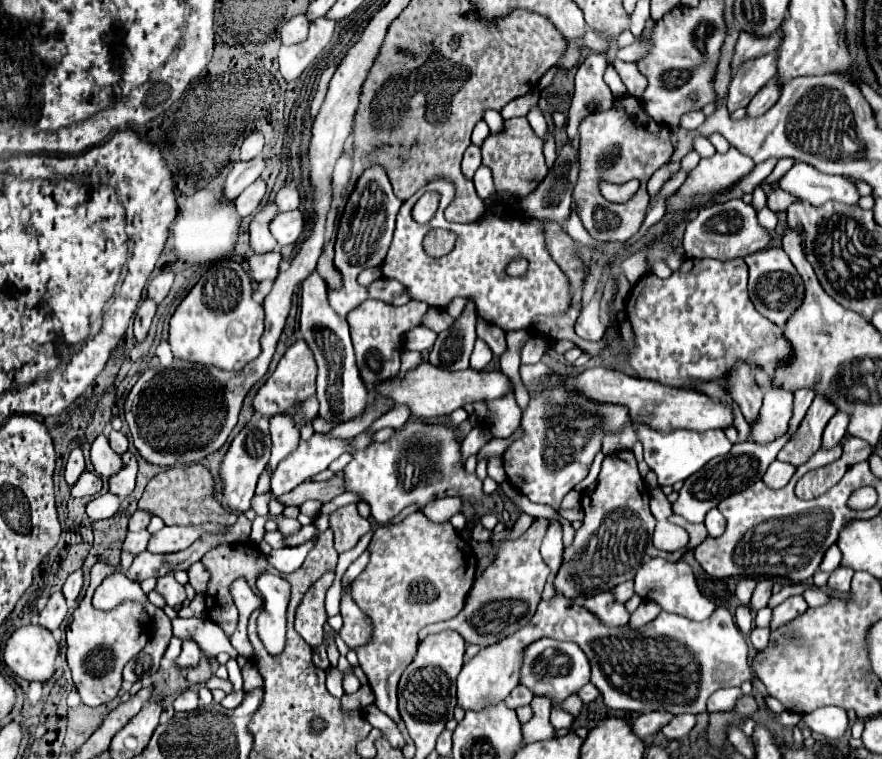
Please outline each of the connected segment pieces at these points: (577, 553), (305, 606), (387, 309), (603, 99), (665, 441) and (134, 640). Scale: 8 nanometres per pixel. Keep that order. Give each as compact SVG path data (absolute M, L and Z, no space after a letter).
M632 451L606 455L596 485L582 494L581 507L586 515L584 525L576 531L574 543L564 551L562 567L554 579L556 591L570 599L590 597L632 579L636 569L650 561L650 557L678 561L684 555L684 551L658 551L652 545L656 521L648 509L648 495Z
M334 571L324 573L304 595L296 609L296 631L310 647L318 647L322 643L324 623L326 623L326 609L324 609L324 597L328 587L334 583Z
M368 299L362 305L358 305L358 311L350 311L348 325L350 325L352 341L354 341L356 361L358 361L360 375L370 393L378 381L390 379L400 371L400 353L402 353L402 345L404 345L402 343L404 333L422 325L422 319L428 313L428 309L430 309L430 305L419 301L394 306L380 300Z
M592 51L576 71L576 87L566 125L570 139L578 135L578 125L584 115L592 109L606 109L612 103L612 93L602 79L606 65L606 53Z
M634 421L632 427L638 433L640 443L644 445L644 461L658 477L658 487L674 485L676 481L688 479L690 475L700 471L710 459L726 455L732 449L732 443L728 441L724 431L720 431L720 429L704 431L704 433L690 431L690 429L674 429L670 433L662 433L662 431L650 429L648 425L642 425L638 421Z
M96 563L90 573L90 585L86 589L80 607L70 615L70 623L66 629L68 637L68 667L72 671L74 685L82 697L82 703L90 707L104 705L118 695L122 685L122 669L124 665L142 651L142 647L150 639L150 617L138 603L122 603L112 611L96 611L92 607L92 595L96 587L110 575L112 567L106 563Z

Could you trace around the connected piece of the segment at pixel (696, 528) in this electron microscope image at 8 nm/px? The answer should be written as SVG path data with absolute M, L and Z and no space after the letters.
M672 515L672 517L670 517L670 521L672 521L672 523L676 523L676 525L680 525L680 527L684 527L684 529L688 531L688 535L690 535L690 543L688 543L686 551L690 551L690 549L698 547L698 545L708 537L708 531L706 531L706 527L704 527L702 523L700 523L700 525L692 525L692 523L682 521L678 515Z

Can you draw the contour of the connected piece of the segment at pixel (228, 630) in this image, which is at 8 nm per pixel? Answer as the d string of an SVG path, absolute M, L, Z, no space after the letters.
M252 543L250 545L220 545L220 547L214 547L210 553L206 553L206 557L202 557L202 563L212 573L208 593L205 594L208 617L214 619L216 623L220 623L224 633L230 637L234 633L234 627L236 627L236 621L238 621L238 611L236 611L236 605L230 597L232 581L238 579L238 577L246 577L248 585L254 589L256 587L254 583L262 573L276 573L276 569L266 561L262 551L258 551L258 547L252 545Z

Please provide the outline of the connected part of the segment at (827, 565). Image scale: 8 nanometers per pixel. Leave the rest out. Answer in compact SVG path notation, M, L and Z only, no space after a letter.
M832 545L832 547L826 551L826 555L824 555L824 561L822 561L820 569L822 569L822 571L832 573L832 571L840 565L840 559L842 559L842 553L840 553L838 545Z

